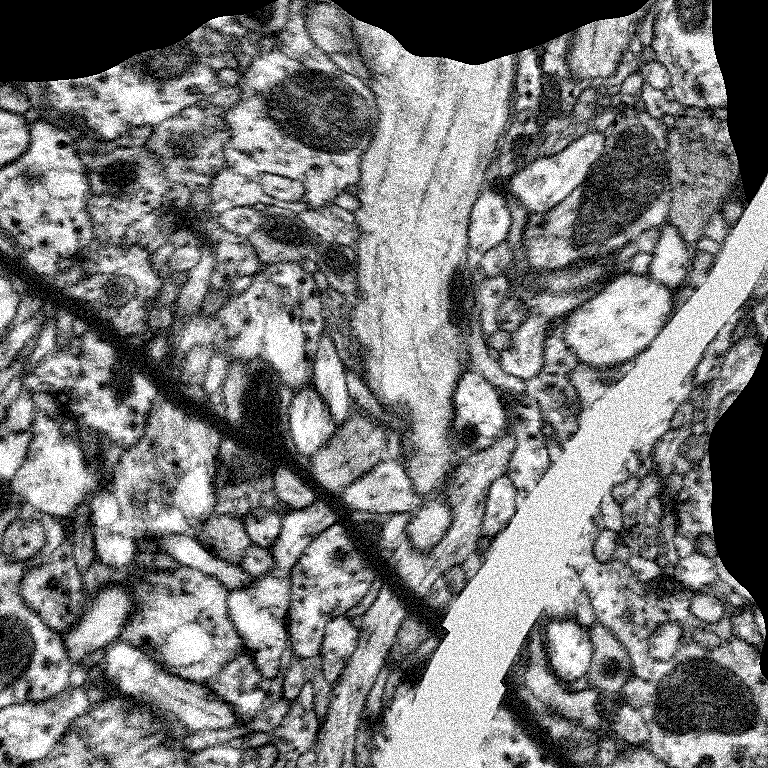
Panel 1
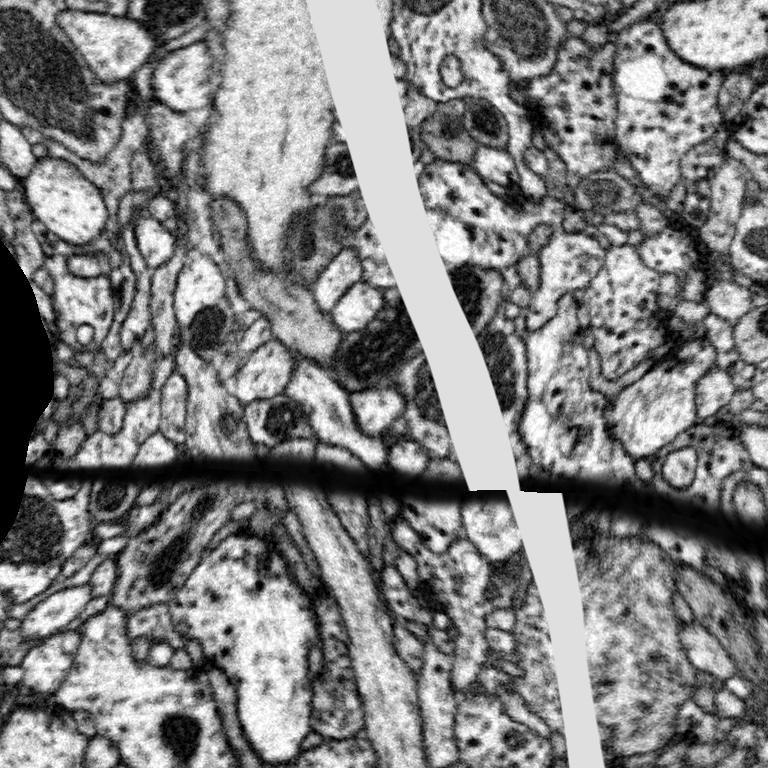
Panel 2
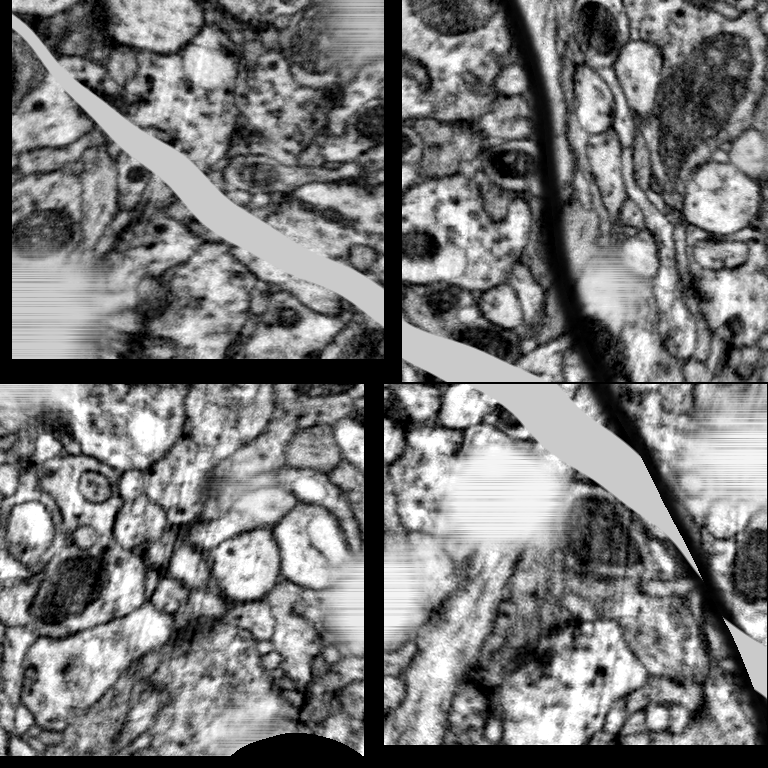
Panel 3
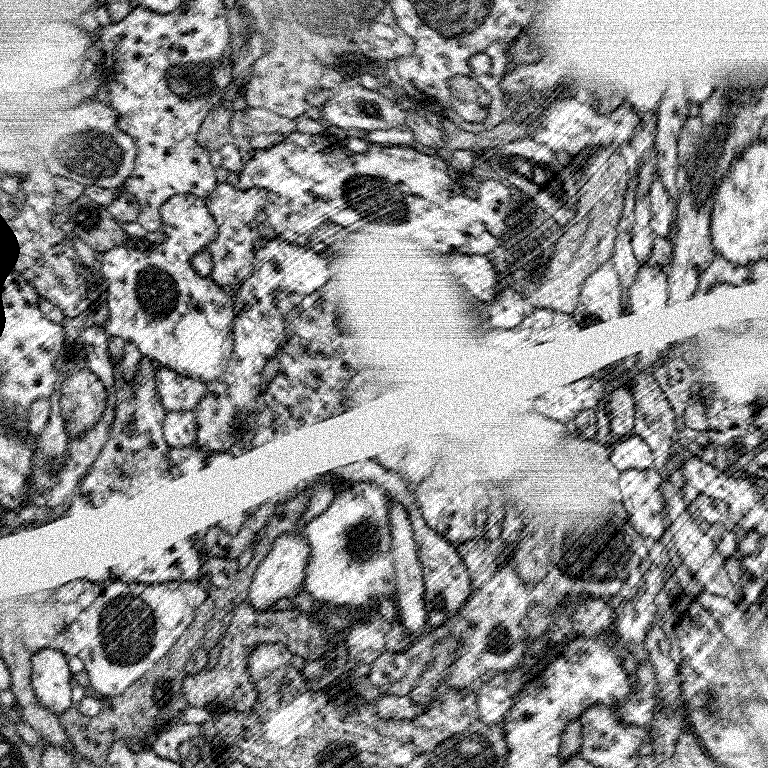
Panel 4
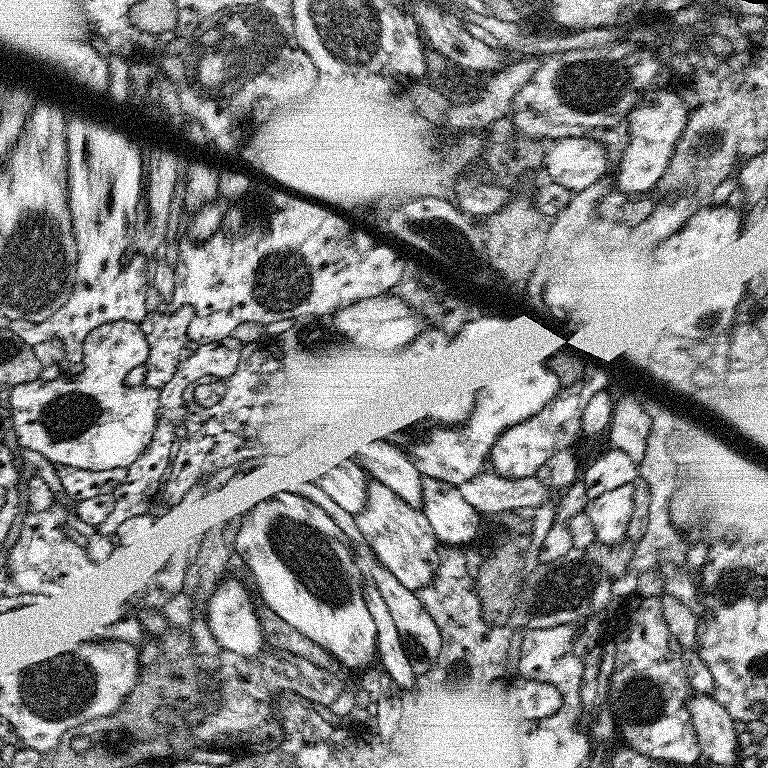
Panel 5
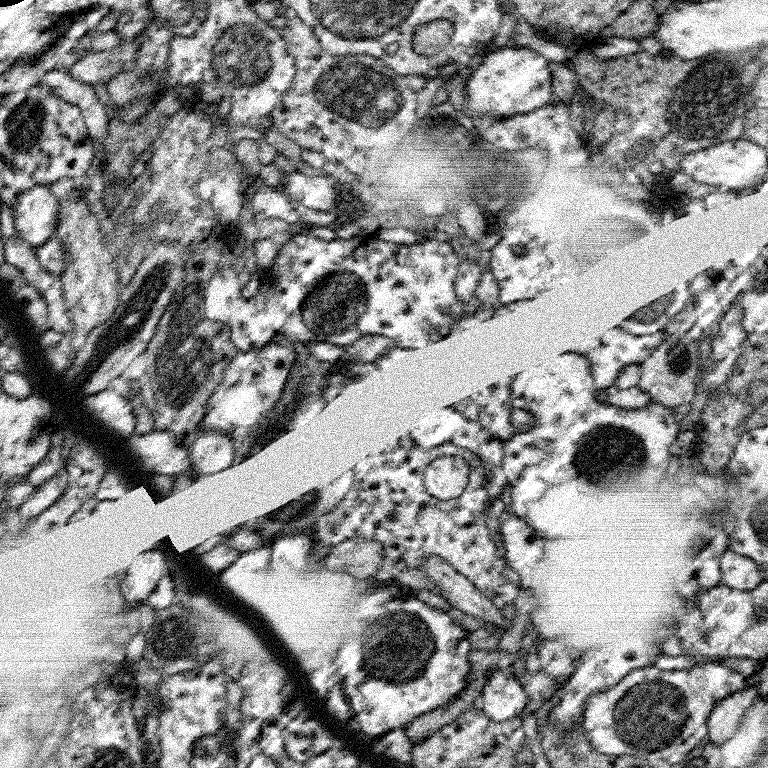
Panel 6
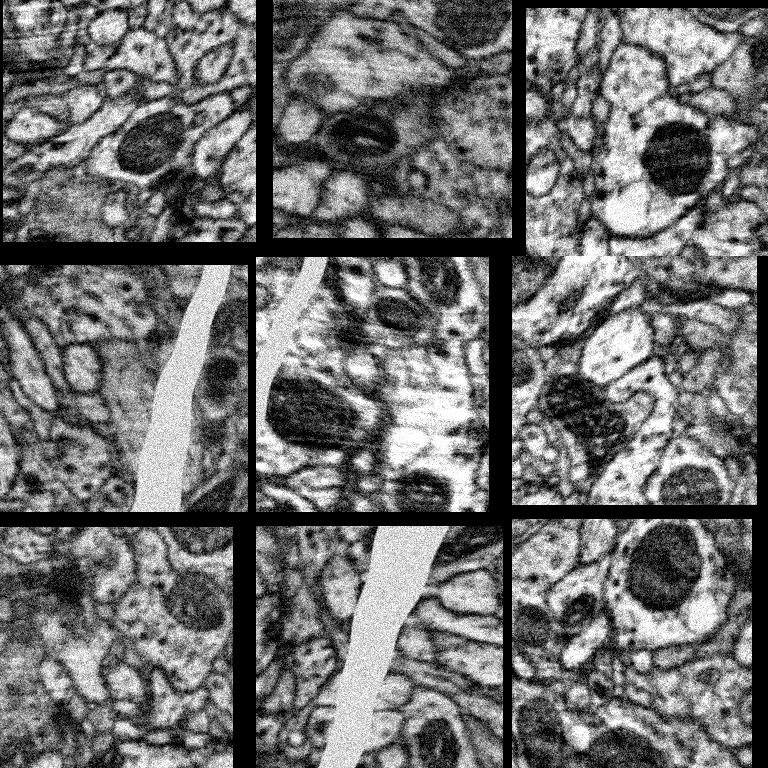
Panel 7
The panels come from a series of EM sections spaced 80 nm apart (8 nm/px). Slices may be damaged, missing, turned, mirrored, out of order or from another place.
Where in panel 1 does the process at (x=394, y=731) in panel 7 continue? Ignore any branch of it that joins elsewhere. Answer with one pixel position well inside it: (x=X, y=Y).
(x=570, y=650)

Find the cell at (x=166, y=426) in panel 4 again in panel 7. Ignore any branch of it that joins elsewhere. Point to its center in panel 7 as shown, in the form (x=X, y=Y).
(x=107, y=27)

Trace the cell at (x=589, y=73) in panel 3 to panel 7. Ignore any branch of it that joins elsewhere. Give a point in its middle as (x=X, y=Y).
(x=81, y=368)

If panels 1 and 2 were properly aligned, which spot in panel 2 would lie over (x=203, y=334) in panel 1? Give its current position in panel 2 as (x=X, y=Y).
(x=532, y=242)

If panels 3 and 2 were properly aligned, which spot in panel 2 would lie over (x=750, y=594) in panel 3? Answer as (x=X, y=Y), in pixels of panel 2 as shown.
(x=38, y=554)

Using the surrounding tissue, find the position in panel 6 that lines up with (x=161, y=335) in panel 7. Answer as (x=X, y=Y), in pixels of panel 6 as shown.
(x=102, y=160)

